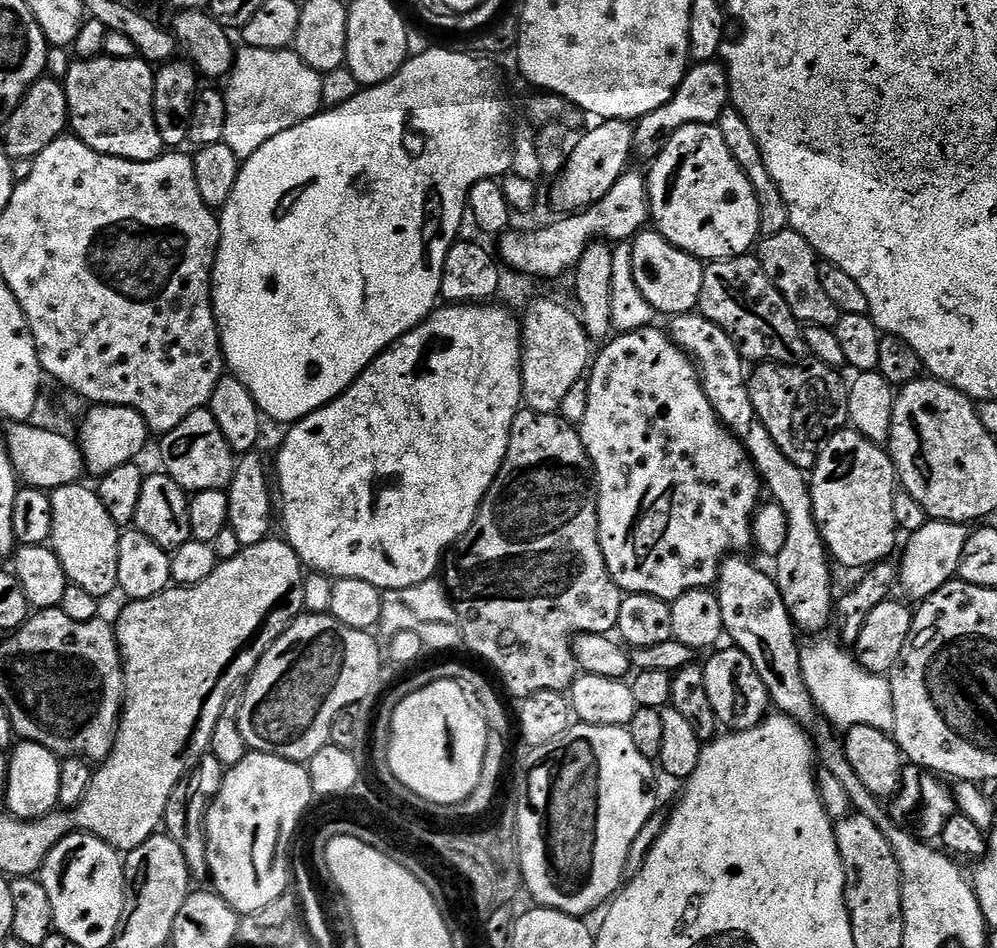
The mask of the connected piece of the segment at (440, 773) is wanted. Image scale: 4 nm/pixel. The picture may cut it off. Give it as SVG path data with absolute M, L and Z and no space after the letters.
M457 680L434 681L425 689L401 699L398 704L392 712L392 737L388 740L386 757L397 782L434 804L457 804L470 798L470 794L480 787L489 728L482 714L470 706L463 686Z

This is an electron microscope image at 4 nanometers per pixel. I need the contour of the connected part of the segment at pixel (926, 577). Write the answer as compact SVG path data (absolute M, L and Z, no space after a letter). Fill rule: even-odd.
M929 519L922 530L907 537L908 545L904 548L904 557L898 560L898 588L909 601L919 602L930 594L942 590L951 580L957 579L962 550L970 535L968 524L952 524L949 520ZM912 599L912 600L911 600Z

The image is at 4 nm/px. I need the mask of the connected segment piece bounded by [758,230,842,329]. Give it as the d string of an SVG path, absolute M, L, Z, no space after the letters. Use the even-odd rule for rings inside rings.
M789 230L782 234L763 237L758 244L758 259L762 270L766 270L778 294L786 298L786 306L790 306L794 318L799 320L801 325L835 329L842 313L838 306L834 306L834 302L830 302L826 290L822 290L822 281L818 278L818 266L821 261L810 246L810 242L802 238L802 234Z

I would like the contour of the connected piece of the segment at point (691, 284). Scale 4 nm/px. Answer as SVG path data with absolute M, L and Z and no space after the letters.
M641 230L631 241L632 265L634 266L634 282L638 282L638 290L642 290L642 298L650 302L657 314L665 317L680 316L684 312L697 311L702 294L702 278L705 265L697 258L678 250L660 232Z

